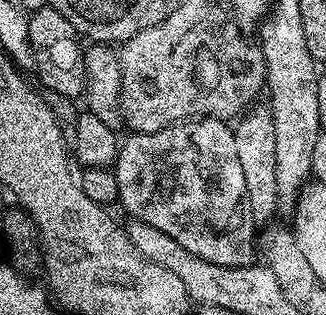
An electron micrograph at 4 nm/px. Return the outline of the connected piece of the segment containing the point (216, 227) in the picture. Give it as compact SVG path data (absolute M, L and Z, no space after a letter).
M200 117L182 123L173 123L157 133L145 133L144 135L131 133L128 136L128 139L124 138L120 142L119 155L115 158L113 164L113 170L117 177L119 203L121 207L128 211L128 216L131 219L139 219L145 225L153 225L153 229L161 229L161 233L165 233L165 237L173 237L173 241L177 241L177 245L182 245L183 248L189 249L189 253L193 253L213 265L225 265L226 267L252 266L257 259L257 231L256 228L251 228L252 216L249 214L247 202L245 173L241 173L241 161L237 161L237 141L235 140L234 130L224 120Z

